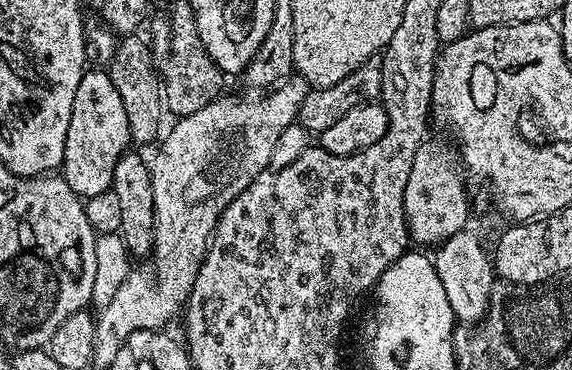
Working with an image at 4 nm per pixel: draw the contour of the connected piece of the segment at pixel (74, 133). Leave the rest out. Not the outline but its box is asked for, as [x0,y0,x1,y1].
[61,71,131,198]

